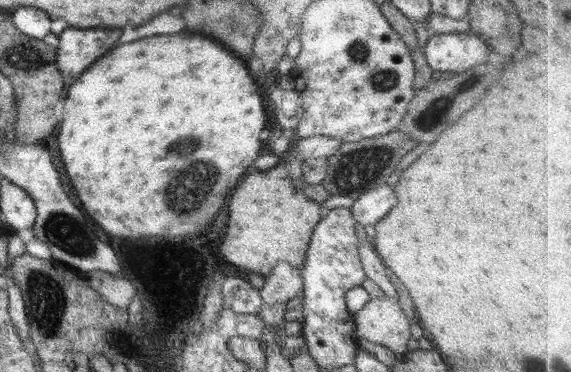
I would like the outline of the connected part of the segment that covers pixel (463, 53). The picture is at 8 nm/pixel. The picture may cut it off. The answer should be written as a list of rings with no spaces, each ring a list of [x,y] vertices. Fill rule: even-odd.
[[[475,33],[430,36],[423,49],[427,64],[438,71],[462,73],[490,61],[492,49]]]

